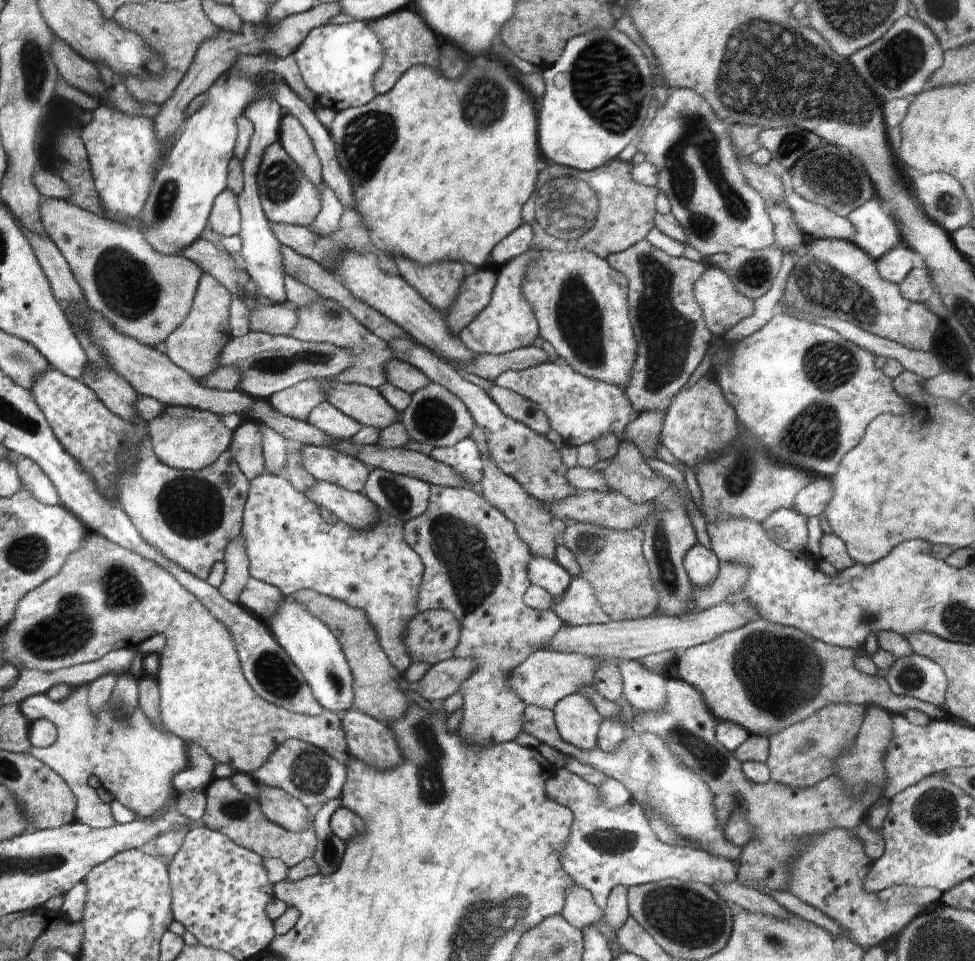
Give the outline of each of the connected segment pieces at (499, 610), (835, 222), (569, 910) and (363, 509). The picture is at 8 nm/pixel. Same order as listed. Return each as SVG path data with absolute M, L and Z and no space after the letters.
M430 486L429 506L426 512L404 523L404 540L420 556L424 575L418 588L418 613L430 609L449 611L460 620L462 634L453 658L476 658L476 670L462 682L458 693L463 699L463 718L457 729L462 742L470 742L476 748L514 741L522 730L522 716L526 706L516 696L514 688L508 686L510 674L522 662L550 644L558 628L564 623L550 609L538 612L524 604L524 594L531 586L528 564L532 557L530 546L520 540L514 522L510 522L498 508L494 508L475 488L460 489Z
M786 170L780 180L784 190L784 200L790 206L800 232L807 239L824 238L848 241L856 236L856 228L848 218L834 214L832 210L796 195L792 188L791 170Z
M575 883L564 892L564 908L561 916L580 931L586 926L603 923L603 911L595 906L592 894Z
M317 481L305 495L313 504L336 515L354 530L368 530L378 520L378 507L361 493L327 481Z

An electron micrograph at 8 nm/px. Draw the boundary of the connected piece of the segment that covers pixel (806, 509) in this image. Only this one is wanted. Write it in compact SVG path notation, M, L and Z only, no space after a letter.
M813 478L806 488L802 488L794 496L794 510L807 519L820 517L826 509L826 504L832 498L832 484L830 479Z

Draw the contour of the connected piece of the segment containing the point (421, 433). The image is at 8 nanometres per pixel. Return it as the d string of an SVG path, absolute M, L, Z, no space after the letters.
M430 382L426 388L420 388L410 394L410 404L400 414L399 420L406 428L410 440L420 444L436 447L452 447L454 444L470 437L475 426L472 414L464 406L458 396L454 396L446 388Z

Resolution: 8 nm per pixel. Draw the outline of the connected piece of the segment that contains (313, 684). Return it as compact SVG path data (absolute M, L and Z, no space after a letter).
M282 596L280 608L274 612L265 625L269 628L274 640L281 644L293 664L300 670L304 680L316 701L325 710L341 714L354 708L354 690L352 690L352 674L338 640L334 634L306 606L292 597Z

